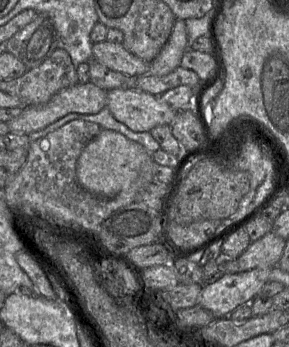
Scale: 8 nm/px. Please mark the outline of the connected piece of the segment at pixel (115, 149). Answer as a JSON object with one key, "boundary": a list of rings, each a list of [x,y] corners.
{"boundary":[[[102,129],[82,150],[76,163],[79,184],[87,191],[104,197],[114,197],[137,178],[144,161],[152,157],[141,144],[119,132]]]}

